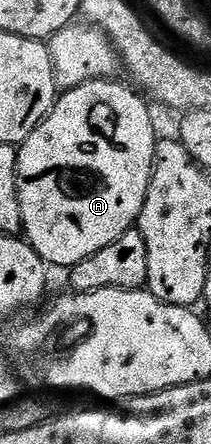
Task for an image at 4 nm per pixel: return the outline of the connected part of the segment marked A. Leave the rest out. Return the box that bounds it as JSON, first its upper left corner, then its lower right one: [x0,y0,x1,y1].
[17,78,159,269]

